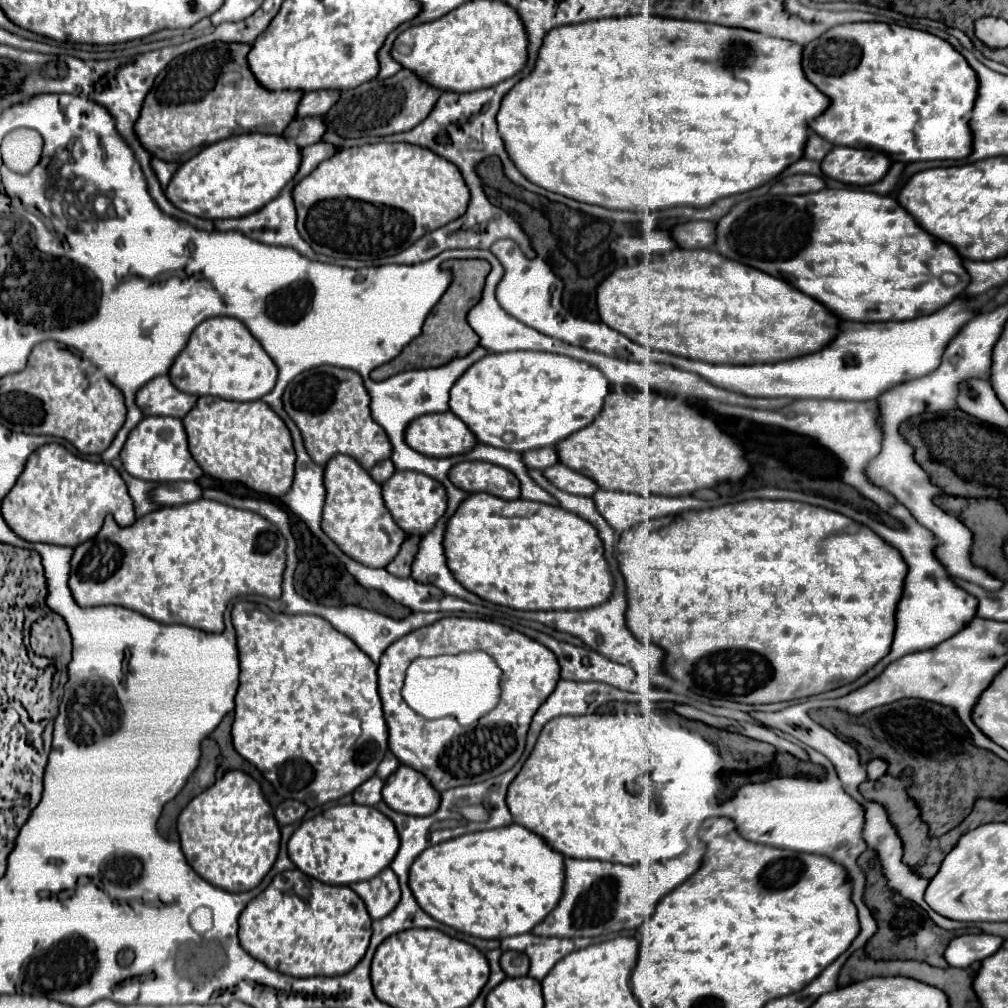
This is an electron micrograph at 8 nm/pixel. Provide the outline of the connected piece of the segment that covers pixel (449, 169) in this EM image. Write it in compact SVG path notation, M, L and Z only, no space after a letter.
M410 143L342 149L304 177L292 197L298 211L296 227L316 253L360 261L408 249L426 233L464 215L470 205L470 189L460 169L434 151Z

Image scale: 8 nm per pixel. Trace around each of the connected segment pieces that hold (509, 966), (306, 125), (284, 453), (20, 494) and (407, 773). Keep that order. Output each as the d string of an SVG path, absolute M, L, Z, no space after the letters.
M504 951L500 957L500 965L508 977L522 977L522 975L528 975L530 959L518 951Z
M300 117L288 125L288 129L284 131L284 137L288 137L300 147L308 147L318 143L324 133L326 133L324 117Z
M200 397L196 407L184 417L184 427L190 439L188 441L190 453L198 461L198 465L204 469L204 473L222 481L244 483L250 489L270 497L282 497L290 491L294 481L294 463L296 463L292 435L286 423L264 401L240 403L240 401L230 401L222 397Z
M48 443L36 449L36 453L30 455L26 469L18 477L16 485L2 501L2 515L16 535L20 535L26 541L54 543L54 545L66 545L66 547L78 547L80 543L96 537L98 531L102 529L106 513L112 513L116 523L122 527L132 525L136 521L134 503L132 503L132 497L128 495L124 479L112 465L86 461L70 453L68 449L64 449L64 445L60 443Z
M400 765L400 769L386 779L382 797L392 809L408 815L432 815L440 807L440 793L434 785L408 765Z

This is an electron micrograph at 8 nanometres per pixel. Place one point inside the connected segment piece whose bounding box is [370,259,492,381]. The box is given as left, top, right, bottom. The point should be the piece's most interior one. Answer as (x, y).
(443, 338)

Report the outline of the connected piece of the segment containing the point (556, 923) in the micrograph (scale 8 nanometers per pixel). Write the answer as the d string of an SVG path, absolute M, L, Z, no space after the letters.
M704 849L654 865L622 865L596 859L566 859L566 885L562 903L532 931L540 937L598 937L622 929L638 929L652 917L656 905L674 887L684 883L702 863Z

